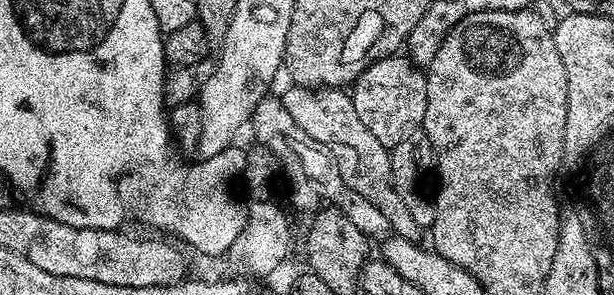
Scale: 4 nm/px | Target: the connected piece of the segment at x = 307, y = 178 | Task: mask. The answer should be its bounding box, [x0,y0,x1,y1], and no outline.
[252,97,391,241]

